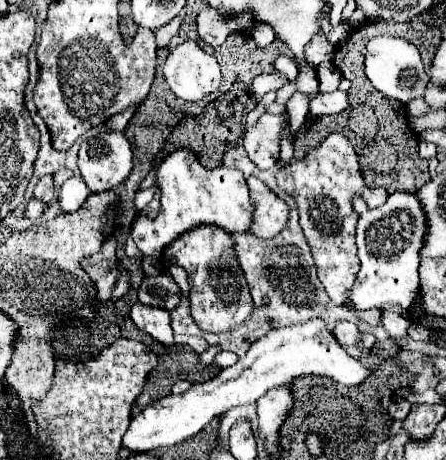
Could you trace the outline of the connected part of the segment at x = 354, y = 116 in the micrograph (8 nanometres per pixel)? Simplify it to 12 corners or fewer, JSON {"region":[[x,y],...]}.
{"region":[[364,24],[336,50],[352,106],[300,134],[302,160],[330,132],[352,142],[368,186],[416,194],[430,181],[406,106],[364,74]]}

